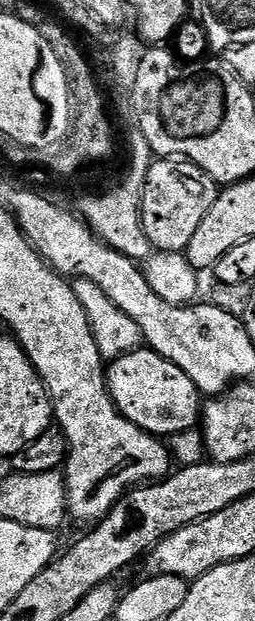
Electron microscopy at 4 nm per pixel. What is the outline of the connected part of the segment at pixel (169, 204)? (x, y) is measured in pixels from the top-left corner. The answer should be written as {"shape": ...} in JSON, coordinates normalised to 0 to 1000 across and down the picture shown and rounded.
{"shape":[[[620,254],[569,272],[557,295],[553,349],[565,377],[624,406],[725,407],[753,377],[800,357],[855,322],[859,298],[784,267],[710,254]]]}

